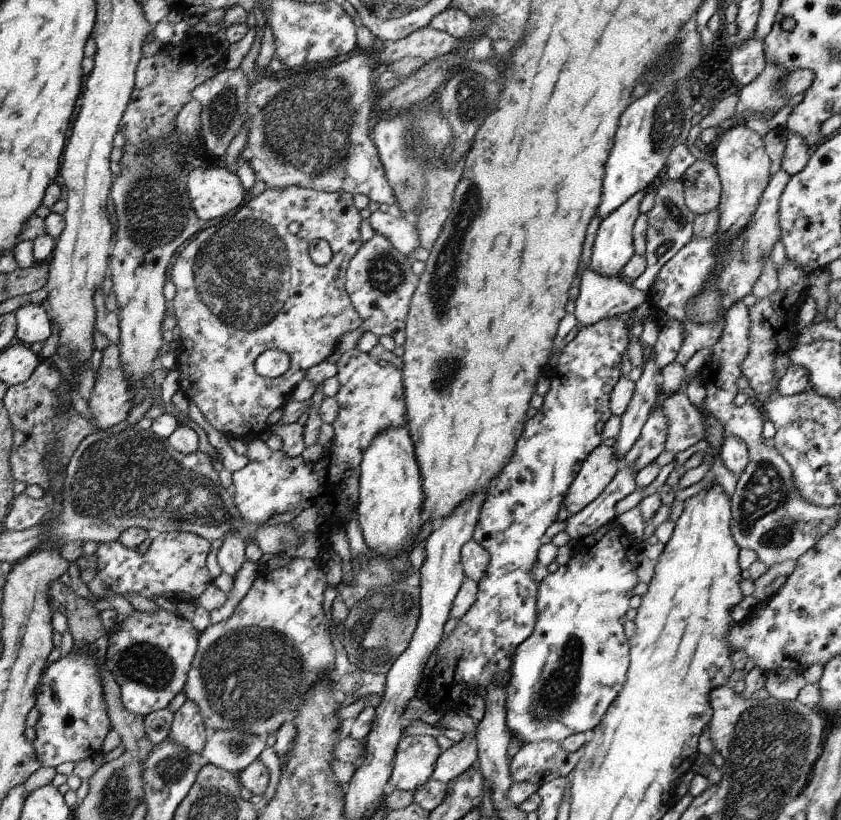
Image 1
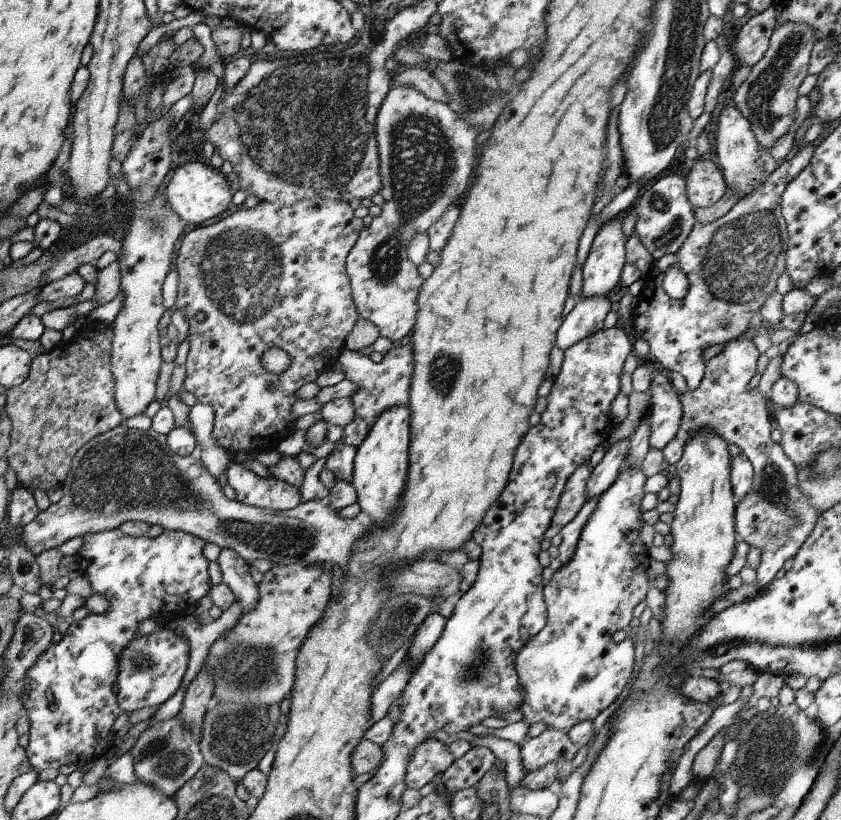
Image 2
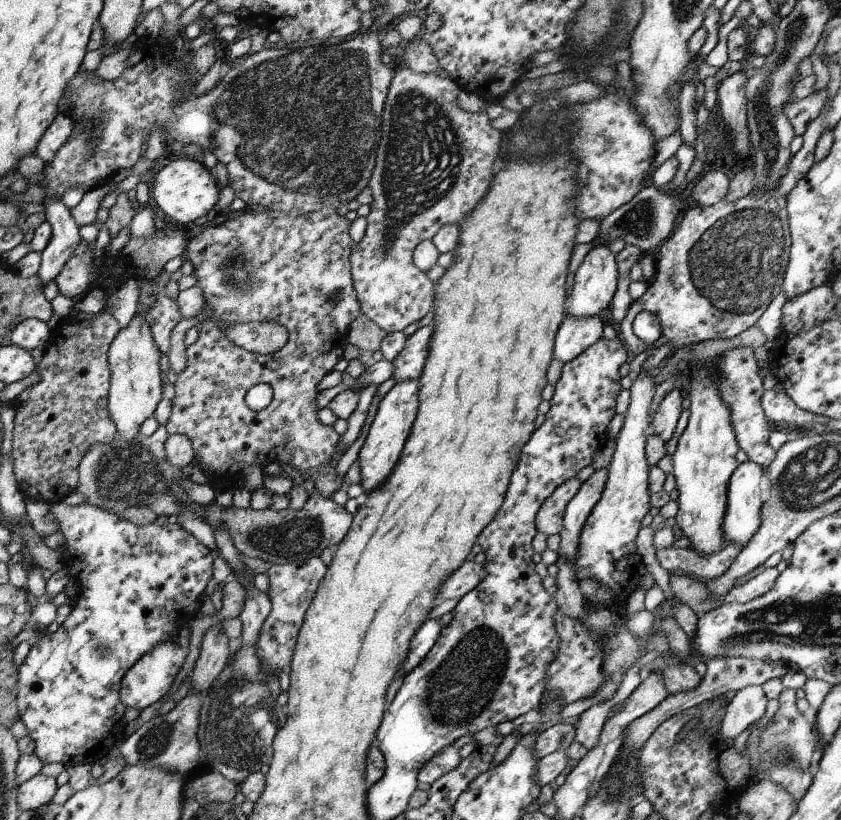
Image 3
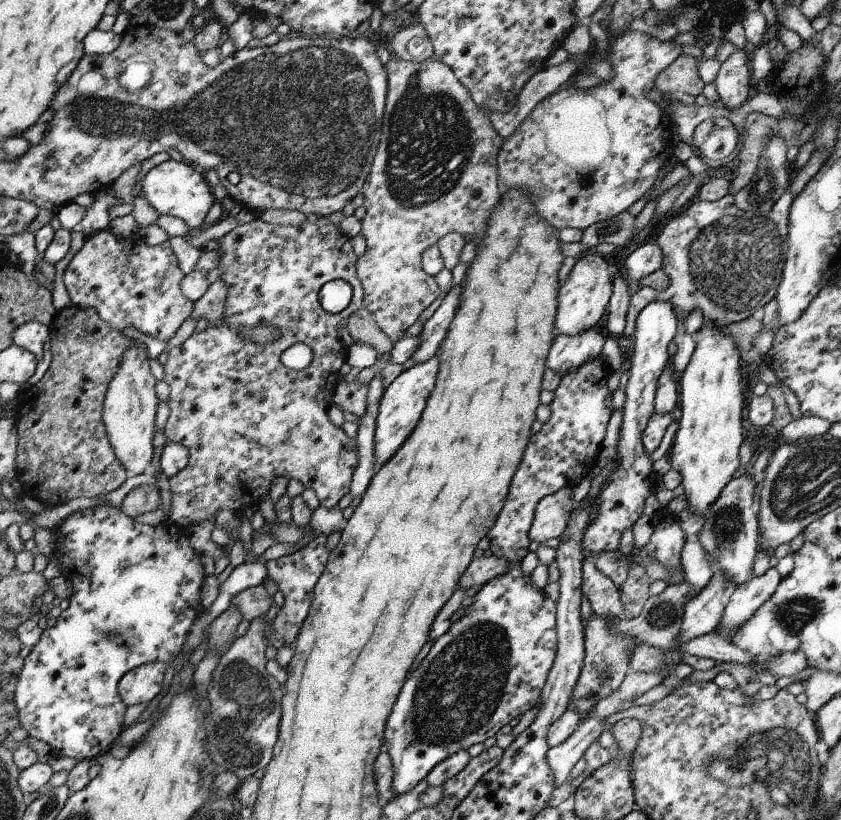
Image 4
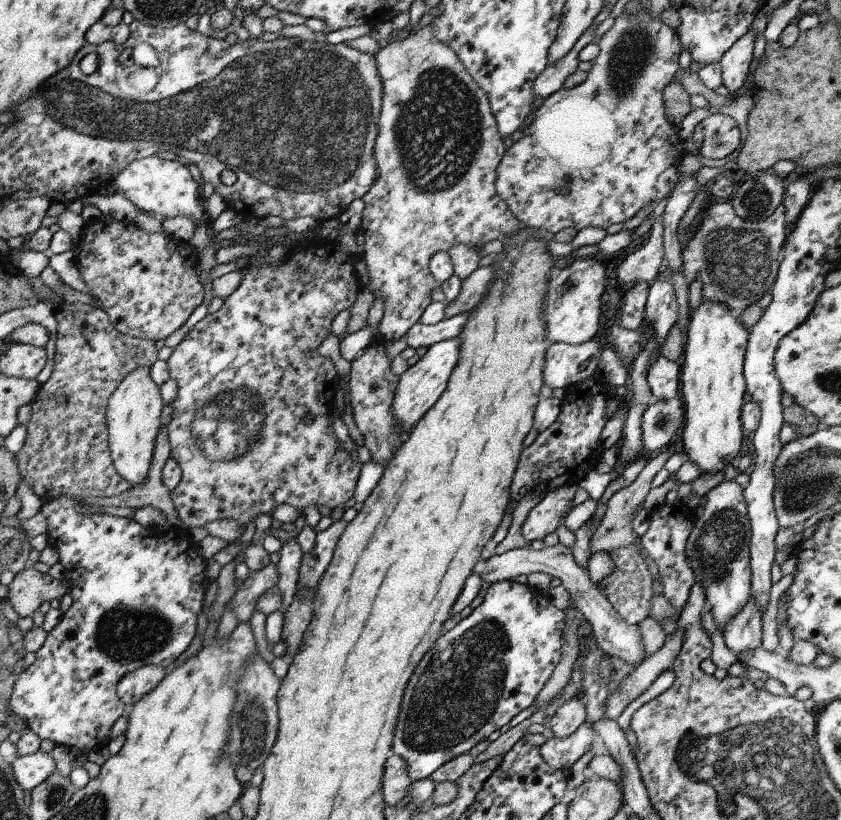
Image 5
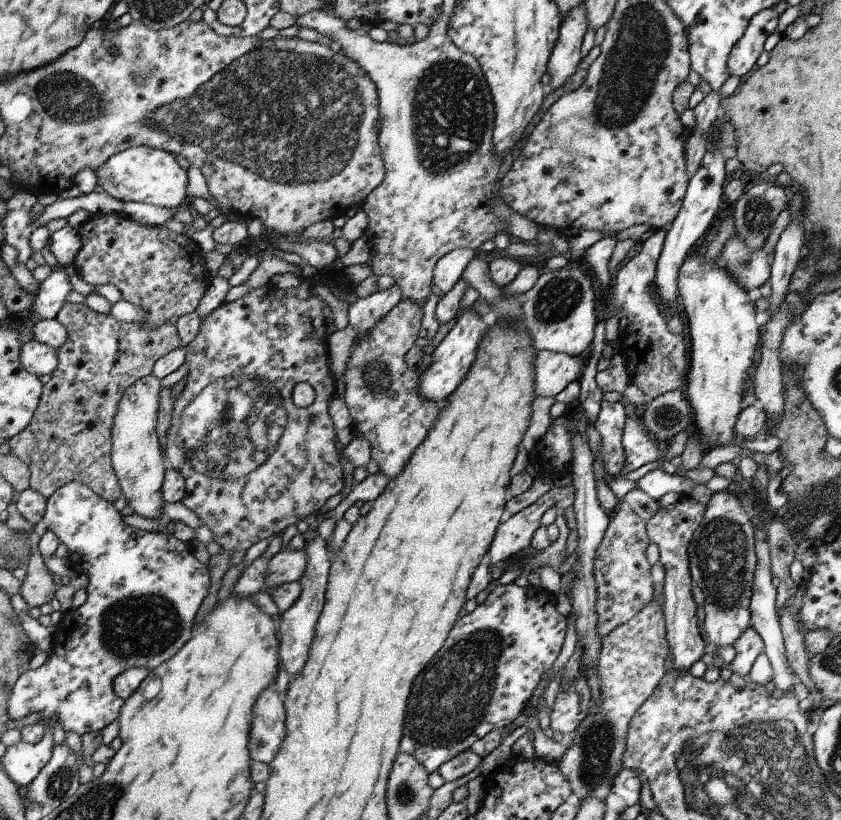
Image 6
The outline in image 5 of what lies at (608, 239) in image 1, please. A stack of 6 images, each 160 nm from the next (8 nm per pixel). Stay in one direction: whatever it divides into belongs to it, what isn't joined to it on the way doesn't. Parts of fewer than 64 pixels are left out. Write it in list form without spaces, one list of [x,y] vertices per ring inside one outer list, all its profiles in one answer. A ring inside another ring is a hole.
[[[600,257],[571,258],[560,275],[550,280],[543,301],[543,316],[547,324],[547,339],[551,343],[577,345],[596,336],[602,308],[605,307],[605,292],[612,283],[606,277],[605,269],[606,260]]]

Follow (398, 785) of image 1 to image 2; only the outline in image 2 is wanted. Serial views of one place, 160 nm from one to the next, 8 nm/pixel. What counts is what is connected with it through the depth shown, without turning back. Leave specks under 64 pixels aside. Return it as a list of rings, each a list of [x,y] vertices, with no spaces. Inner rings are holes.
[[[434,738],[422,742],[409,760],[405,783],[411,789],[420,789],[434,780],[436,774],[444,772],[456,762],[448,746]]]

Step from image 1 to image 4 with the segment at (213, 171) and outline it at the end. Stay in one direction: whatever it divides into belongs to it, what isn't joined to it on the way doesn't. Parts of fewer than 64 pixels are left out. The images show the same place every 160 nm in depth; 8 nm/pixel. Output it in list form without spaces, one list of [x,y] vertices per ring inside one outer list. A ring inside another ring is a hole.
[[[170,159],[152,168],[142,180],[142,190],[146,193],[143,200],[150,203],[160,215],[170,215],[181,218],[190,229],[198,228],[210,206],[214,204],[214,196],[204,180],[204,176],[196,167],[188,166],[188,162],[178,162]]]

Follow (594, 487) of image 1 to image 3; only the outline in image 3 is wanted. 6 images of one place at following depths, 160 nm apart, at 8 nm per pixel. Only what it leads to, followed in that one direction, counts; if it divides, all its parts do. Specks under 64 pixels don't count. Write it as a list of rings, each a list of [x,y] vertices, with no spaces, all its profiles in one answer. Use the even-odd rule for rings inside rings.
[[[578,477],[568,479],[542,503],[535,518],[538,531],[544,532],[548,536],[559,534],[563,529],[566,505],[576,496],[581,484]]]

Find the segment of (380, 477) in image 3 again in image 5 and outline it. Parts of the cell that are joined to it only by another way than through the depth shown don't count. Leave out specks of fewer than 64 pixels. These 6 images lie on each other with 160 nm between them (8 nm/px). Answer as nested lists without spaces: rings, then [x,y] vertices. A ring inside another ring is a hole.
[[[458,336],[458,338],[446,339],[429,346],[421,352],[421,358],[418,362],[401,374],[392,412],[393,416],[400,421],[402,431],[412,430],[413,426],[432,410],[434,404],[445,392],[458,360],[460,360],[460,348],[462,348],[460,342]]]

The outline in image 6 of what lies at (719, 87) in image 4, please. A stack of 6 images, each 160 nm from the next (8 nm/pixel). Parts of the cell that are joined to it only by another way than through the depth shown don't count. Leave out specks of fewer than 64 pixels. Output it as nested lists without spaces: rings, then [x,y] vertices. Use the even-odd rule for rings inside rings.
[[[772,8],[763,9],[750,18],[750,23],[742,34],[742,38],[734,44],[728,58],[728,70],[731,76],[745,79],[749,76],[764,52],[766,38],[778,28],[780,14]]]

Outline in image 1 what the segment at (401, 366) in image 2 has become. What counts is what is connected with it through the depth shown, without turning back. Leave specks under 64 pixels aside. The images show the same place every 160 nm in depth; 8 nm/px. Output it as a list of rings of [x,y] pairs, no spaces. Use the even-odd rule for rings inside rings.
[[[358,348],[343,353],[336,365],[340,388],[335,399],[341,410],[336,422],[332,423],[334,437],[320,459],[313,463],[305,462],[302,455],[291,457],[282,449],[271,450],[260,439],[248,444],[245,455],[249,457],[248,464],[232,475],[234,502],[245,522],[266,522],[274,514],[286,512],[300,514],[310,506],[320,509],[320,521],[332,518],[332,495],[335,492],[348,492],[342,496],[354,506],[354,502],[359,501],[358,487],[365,450],[382,431],[406,426],[408,409],[404,376],[400,369],[393,364],[380,366]]]

